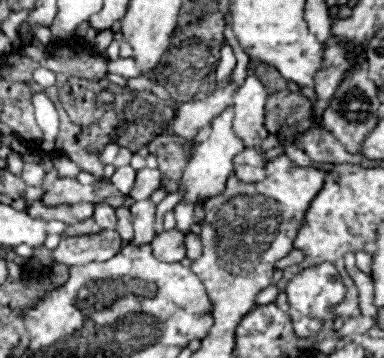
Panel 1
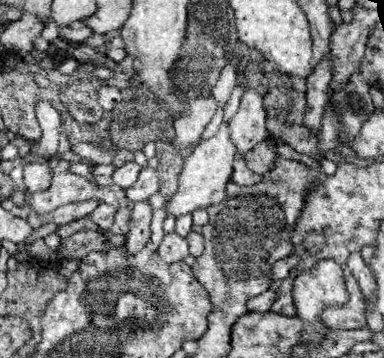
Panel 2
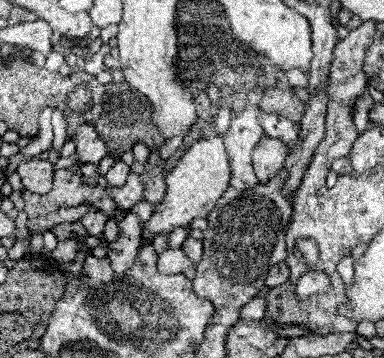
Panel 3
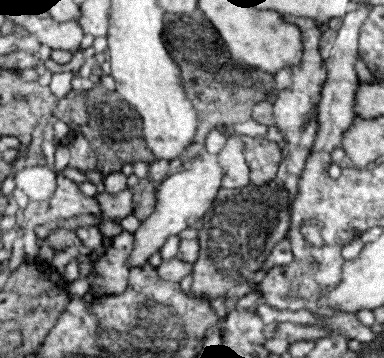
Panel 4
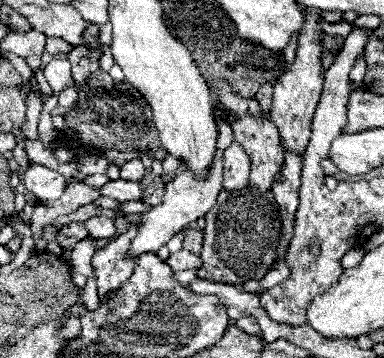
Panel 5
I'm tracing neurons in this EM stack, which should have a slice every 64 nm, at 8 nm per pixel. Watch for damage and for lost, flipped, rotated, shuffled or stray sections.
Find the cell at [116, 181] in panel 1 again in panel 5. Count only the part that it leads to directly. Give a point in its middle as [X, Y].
[132, 171]

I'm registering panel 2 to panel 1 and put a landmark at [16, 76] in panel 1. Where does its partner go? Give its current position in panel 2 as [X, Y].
[13, 79]

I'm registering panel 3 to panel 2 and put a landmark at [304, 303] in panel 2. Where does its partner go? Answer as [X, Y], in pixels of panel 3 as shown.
[299, 305]

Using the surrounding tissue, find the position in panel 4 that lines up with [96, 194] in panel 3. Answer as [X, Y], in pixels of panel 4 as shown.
[93, 205]

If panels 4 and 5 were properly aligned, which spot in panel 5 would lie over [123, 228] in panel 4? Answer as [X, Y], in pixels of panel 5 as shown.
[138, 211]

